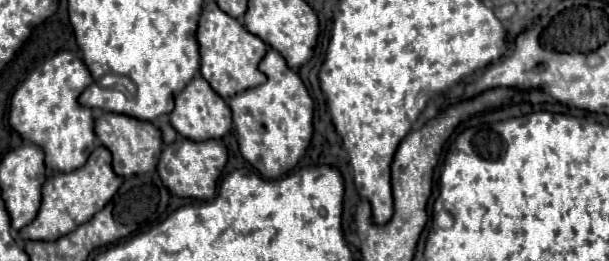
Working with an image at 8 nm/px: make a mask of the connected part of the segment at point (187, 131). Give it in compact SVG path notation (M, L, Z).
M195 76L181 94L177 94L175 98L175 108L169 114L173 128L189 140L195 142L203 142L203 140L215 140L215 138L223 138L227 132L231 132L233 128L233 120L231 120L231 110L229 106L223 102L221 96L217 96L211 86L207 84L205 78Z

